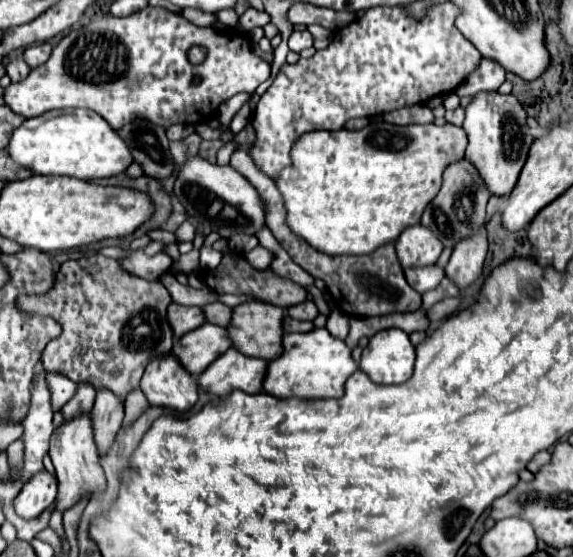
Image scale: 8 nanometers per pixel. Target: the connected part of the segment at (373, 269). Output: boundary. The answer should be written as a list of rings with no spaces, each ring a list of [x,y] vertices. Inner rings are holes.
[[[235,150],[231,156],[231,166],[237,168],[261,194],[261,200],[265,204],[265,222],[275,232],[275,238],[281,242],[281,246],[313,278],[325,280],[335,306],[341,308],[347,316],[383,316],[383,314],[393,314],[393,312],[415,312],[421,306],[421,294],[415,292],[403,276],[403,266],[397,258],[395,244],[385,244],[365,256],[321,254],[289,230],[289,226],[285,224],[285,206],[281,204],[281,194],[277,192],[273,180],[257,168],[249,150]]]

